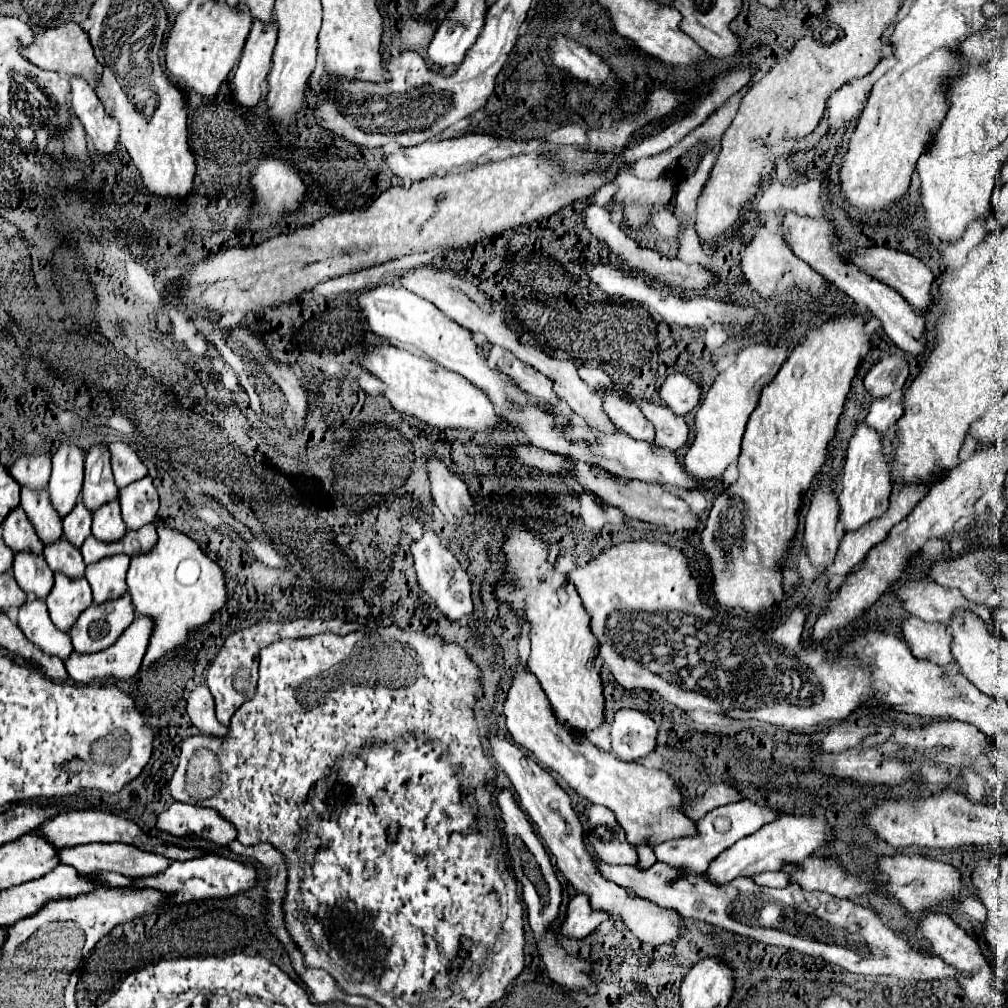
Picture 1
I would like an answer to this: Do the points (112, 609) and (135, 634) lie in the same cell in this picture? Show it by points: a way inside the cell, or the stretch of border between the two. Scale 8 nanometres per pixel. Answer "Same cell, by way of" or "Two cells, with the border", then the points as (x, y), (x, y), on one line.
Two cells, with the border (74, 651), (79, 651), (81, 654), (94, 654), (95, 652), (106, 650), (119, 639), (119, 636), (125, 632), (137, 616)

